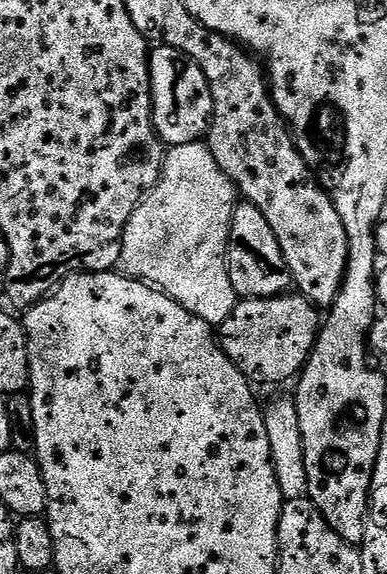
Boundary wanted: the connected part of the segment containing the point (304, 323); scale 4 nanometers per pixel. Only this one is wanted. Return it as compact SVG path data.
M284 293L271 299L239 299L233 313L229 313L225 322L218 324L217 338L229 361L233 361L233 365L237 365L237 369L241 369L243 376L250 379L252 384L283 383L286 379L294 380L307 366L320 326L320 312L304 295Z

